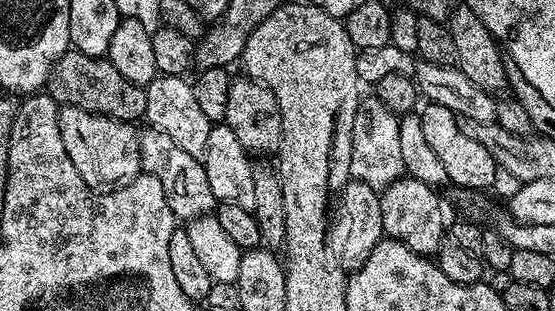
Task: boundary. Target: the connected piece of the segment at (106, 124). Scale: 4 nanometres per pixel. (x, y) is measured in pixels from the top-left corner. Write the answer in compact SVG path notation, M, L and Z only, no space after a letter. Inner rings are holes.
M63 105L58 110L60 119L60 139L64 139L64 147L68 151L68 159L72 159L72 167L80 171L80 179L95 193L110 193L117 187L128 187L142 173L140 159L139 130L133 124L117 121L99 113L89 113L80 107Z

